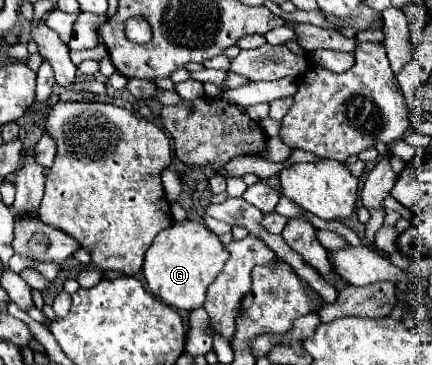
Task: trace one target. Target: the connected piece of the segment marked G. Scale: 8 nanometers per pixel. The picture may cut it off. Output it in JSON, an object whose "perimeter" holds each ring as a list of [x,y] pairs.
{"perimeter":[[[172,221],[172,227],[160,231],[144,257],[144,277],[148,281],[148,289],[164,303],[174,309],[192,311],[202,307],[206,301],[206,291],[218,273],[224,269],[230,253],[224,243],[214,235],[208,227],[198,221]]]}

